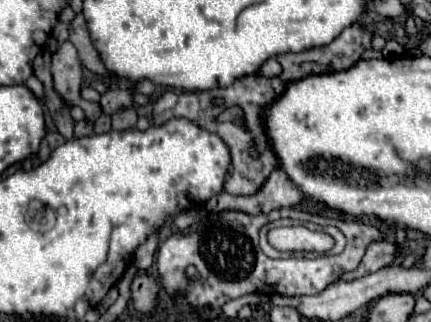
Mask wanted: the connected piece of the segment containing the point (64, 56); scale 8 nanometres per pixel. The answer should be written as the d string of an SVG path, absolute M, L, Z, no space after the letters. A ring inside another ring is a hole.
M69 40L63 42L53 52L51 72L53 72L55 90L63 96L63 100L69 106L77 106L79 104L79 86L81 86L81 78L83 78L83 68L81 68L81 62L77 58L77 50Z

